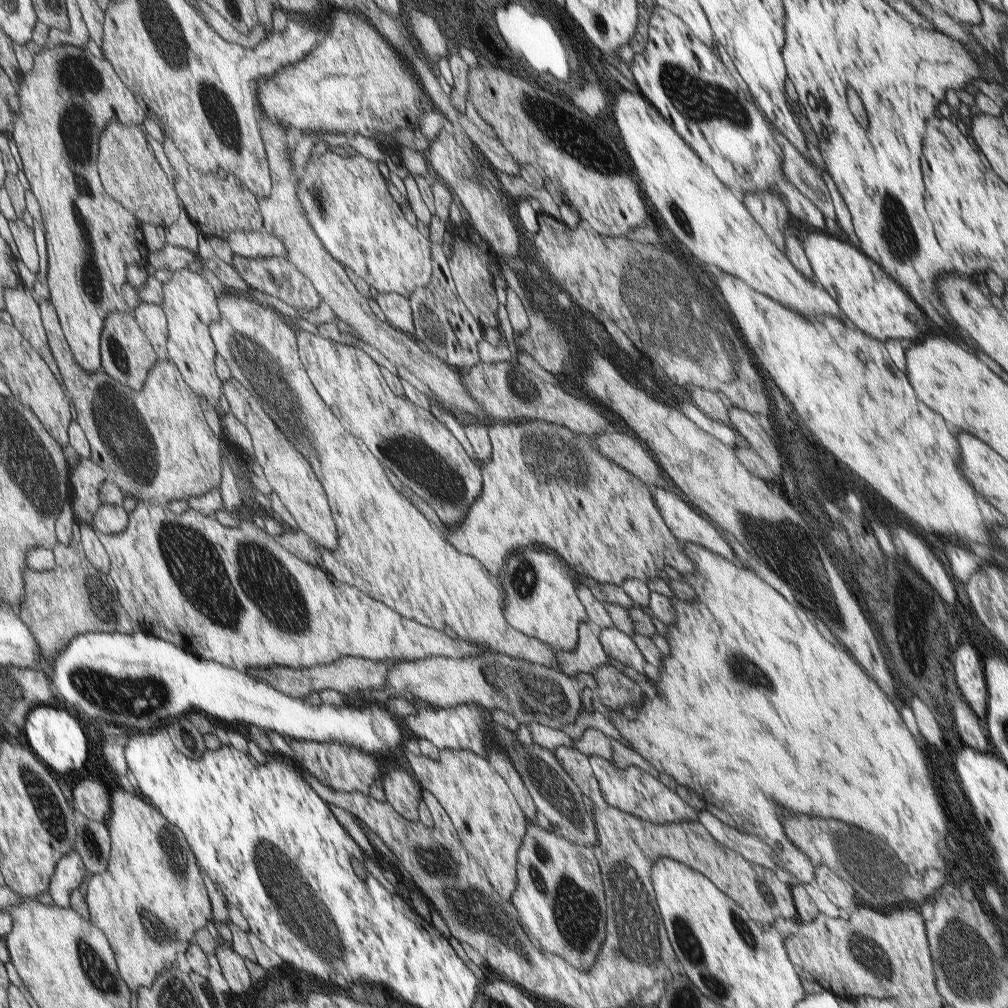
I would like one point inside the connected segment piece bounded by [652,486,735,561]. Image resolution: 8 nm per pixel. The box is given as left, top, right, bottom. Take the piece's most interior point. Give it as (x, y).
(687, 525)

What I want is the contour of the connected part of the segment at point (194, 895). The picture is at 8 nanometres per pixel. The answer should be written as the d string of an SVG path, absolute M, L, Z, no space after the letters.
M121 788L112 796L112 816L108 825L114 846L110 866L106 872L90 878L87 900L93 923L110 936L114 950L118 952L124 980L132 992L139 994L141 988L154 988L166 969L175 967L182 956L188 956L192 944L198 942L198 930L204 930L208 922L216 921L213 921L200 860L183 830L171 824L164 812L148 804L146 796L137 796Z

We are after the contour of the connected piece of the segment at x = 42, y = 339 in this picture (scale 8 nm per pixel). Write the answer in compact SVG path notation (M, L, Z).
M24 284L18 288L8 288L6 290L6 306L8 306L15 325L32 342L34 348L42 354L46 362L50 364L50 368L58 376L58 380L63 383L64 376L60 373L58 358L50 346L42 306L36 300L36 296Z

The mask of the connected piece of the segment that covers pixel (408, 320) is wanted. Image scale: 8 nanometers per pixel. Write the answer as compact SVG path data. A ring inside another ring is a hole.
M379 293L375 300L392 328L414 338L417 328L409 299L396 293Z

